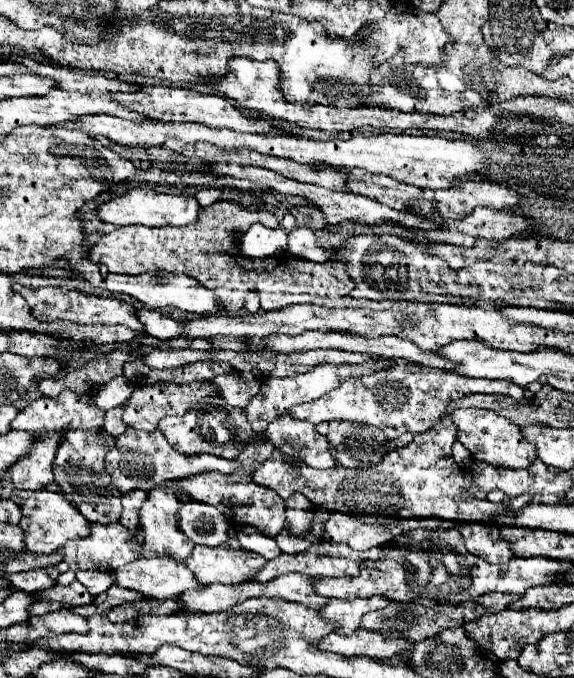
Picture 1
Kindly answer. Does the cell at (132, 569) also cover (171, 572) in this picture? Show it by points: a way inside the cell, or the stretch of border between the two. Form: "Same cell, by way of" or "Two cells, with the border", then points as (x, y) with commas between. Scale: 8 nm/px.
Same cell, by way of (152, 570)

